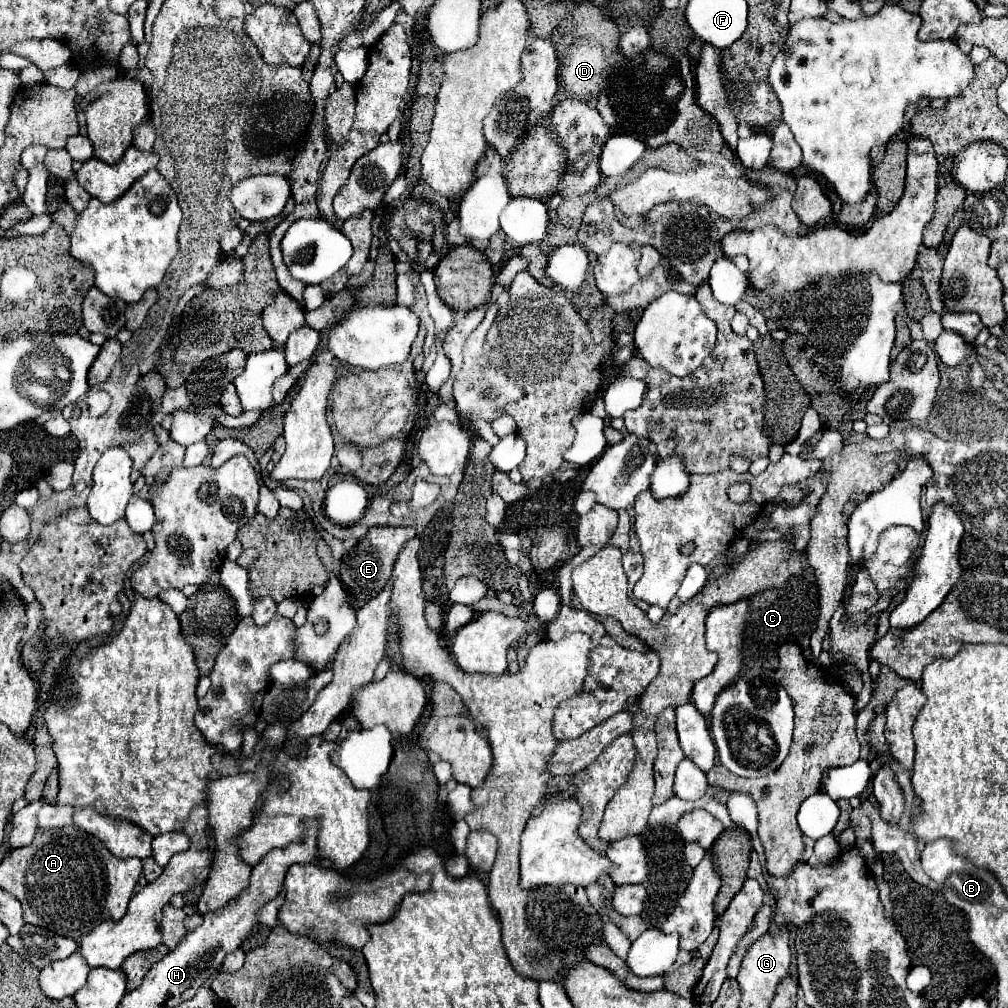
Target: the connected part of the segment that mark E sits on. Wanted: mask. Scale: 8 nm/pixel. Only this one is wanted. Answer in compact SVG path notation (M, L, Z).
M378 526L370 528L368 534L354 546L354 550L348 552L348 556L342 558L342 570L340 570L340 580L342 584L360 600L366 602L378 594L384 584L392 576L392 568L398 560L398 552L402 546L416 536L416 528L392 528L392 526Z

